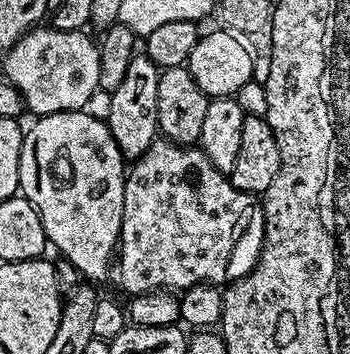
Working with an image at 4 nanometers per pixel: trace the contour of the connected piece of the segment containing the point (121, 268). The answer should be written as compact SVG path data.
M155 139L144 151L144 155L140 155L131 165L134 166L131 169L129 166L124 183L124 219L122 220L120 244L116 250L116 277L118 273L118 281L127 289L127 294L153 293L155 289L185 291L194 285L225 282L227 280L226 272L230 269L230 260L234 257L234 248L238 245L238 236L250 225L250 208L253 205L255 208L255 198L251 194L237 189L230 181L229 176L214 167L208 159L208 155L204 155L201 148L198 147L178 145L175 141L165 139Z

